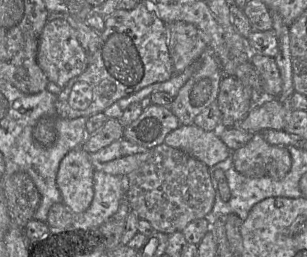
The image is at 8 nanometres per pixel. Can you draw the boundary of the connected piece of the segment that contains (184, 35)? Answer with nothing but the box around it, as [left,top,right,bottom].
[167,21,208,74]

